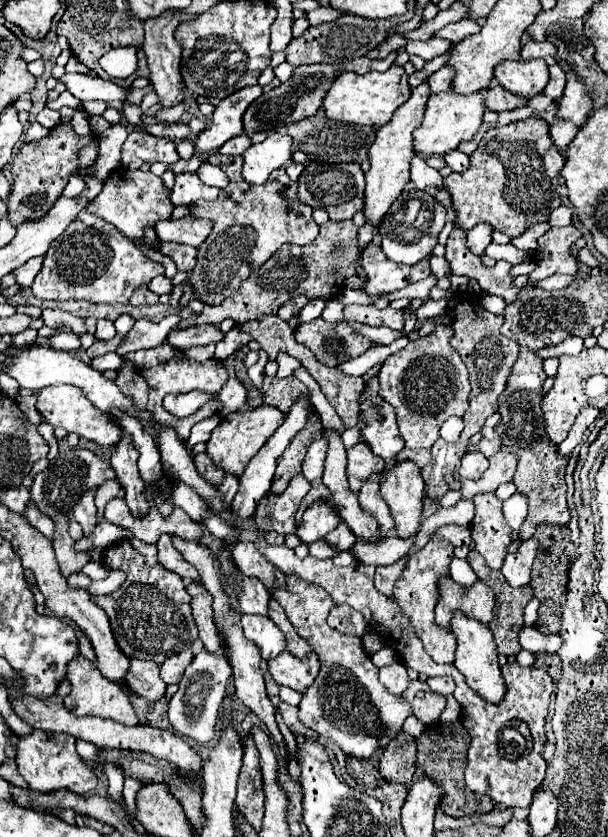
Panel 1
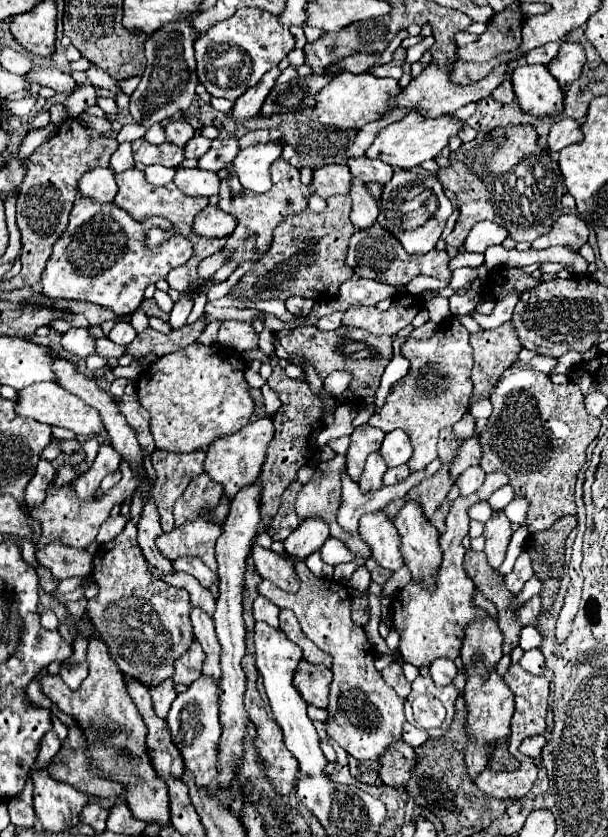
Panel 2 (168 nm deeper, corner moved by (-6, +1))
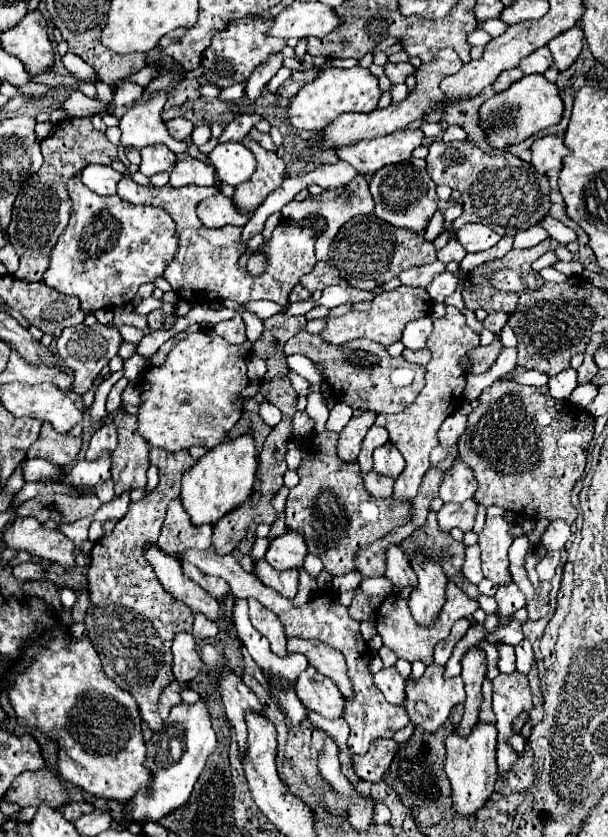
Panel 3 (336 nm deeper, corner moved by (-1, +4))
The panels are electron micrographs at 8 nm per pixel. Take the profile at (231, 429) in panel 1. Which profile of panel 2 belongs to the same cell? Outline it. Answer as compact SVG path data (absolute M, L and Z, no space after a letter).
M267 415L267 417L257 419L257 421L247 423L237 433L223 435L223 437L215 439L209 445L207 459L205 459L205 465L203 467L211 475L213 481L219 481L223 485L223 493L227 497L233 499L239 489L243 489L245 485L253 483L259 477L261 467L263 467L263 461L265 461L265 455L267 455L267 445L273 439L273 431L275 431L273 419Z

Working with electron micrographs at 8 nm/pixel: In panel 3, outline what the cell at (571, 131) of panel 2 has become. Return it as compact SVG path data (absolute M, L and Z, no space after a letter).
M544 136L534 142L530 164L534 166L536 172L546 174L546 176L554 176L562 168L564 156L568 156L564 140L560 136Z

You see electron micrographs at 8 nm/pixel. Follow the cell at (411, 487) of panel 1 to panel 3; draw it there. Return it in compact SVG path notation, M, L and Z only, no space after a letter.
M414 556L412 566L418 576L418 588L412 590L408 606L416 624L432 626L444 606L448 580L442 576L440 566L430 564L430 560L422 560L422 556Z

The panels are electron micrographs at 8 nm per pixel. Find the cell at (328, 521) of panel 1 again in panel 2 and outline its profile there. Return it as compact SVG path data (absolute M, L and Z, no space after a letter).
M309 517L285 539L285 553L305 559L307 555L319 551L329 539L329 527L321 517Z

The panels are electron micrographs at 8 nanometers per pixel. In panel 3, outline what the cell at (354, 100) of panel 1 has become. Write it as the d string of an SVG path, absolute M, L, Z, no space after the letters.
M360 66L340 70L326 68L312 82L304 84L288 106L288 120L298 130L322 130L330 120L336 120L344 112L372 112L380 100L378 78Z

